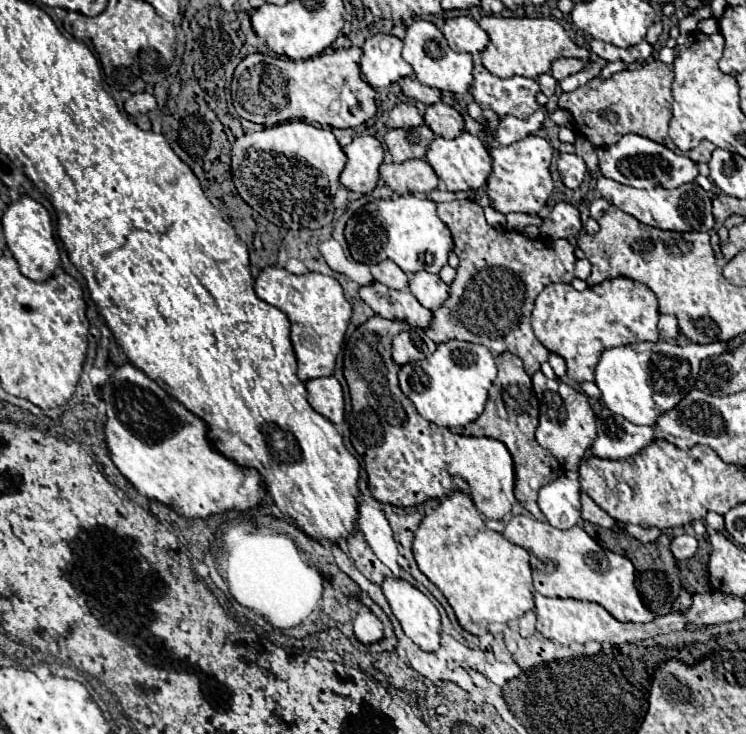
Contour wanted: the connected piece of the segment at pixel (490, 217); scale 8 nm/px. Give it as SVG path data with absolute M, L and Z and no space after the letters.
M485 207L484 214L487 222L495 227L496 229L505 229L506 228L506 216L502 213L496 211L492 207Z

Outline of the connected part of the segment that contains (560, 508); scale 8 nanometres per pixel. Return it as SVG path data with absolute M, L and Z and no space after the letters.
M564 472L540 490L538 506L550 526L568 530L580 522L580 482L576 472Z

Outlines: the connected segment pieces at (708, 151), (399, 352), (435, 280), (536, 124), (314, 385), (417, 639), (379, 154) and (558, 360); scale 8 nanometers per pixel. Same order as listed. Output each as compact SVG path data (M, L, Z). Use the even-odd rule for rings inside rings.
M704 140L702 146L698 146L698 148L694 148L694 150L688 150L686 154L688 154L694 162L708 162L710 156L712 156L712 152L714 152L714 148L716 148L716 146L714 146L712 142Z
M400 332L394 342L392 342L392 358L396 364L408 364L408 362L416 362L422 360L424 354L416 348L416 344L410 338L410 332Z
M414 272L408 280L412 296L428 310L436 310L448 298L448 286L440 280L438 274Z
M540 110L534 112L528 120L518 120L518 118L512 118L512 116L500 118L496 138L492 138L490 130L484 124L484 130L486 130L486 136L488 136L488 146L506 146L506 144L512 144L520 138L536 134L544 126L544 120L546 120L546 114L540 112Z
M334 376L308 380L306 390L308 402L318 414L322 414L334 424L344 420L344 394L340 382Z
M386 578L382 584L384 596L400 620L404 634L424 652L440 650L440 614L436 606L420 590L398 578Z
M356 136L344 148L348 162L340 174L340 184L358 194L370 194L378 186L378 168L384 160L384 148L374 136Z
M551 353L548 363L558 378L562 378L564 375L566 375L566 363L562 357Z

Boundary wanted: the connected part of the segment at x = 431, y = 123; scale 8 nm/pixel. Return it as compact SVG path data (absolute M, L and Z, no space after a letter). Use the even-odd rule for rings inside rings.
M444 102L428 106L424 114L424 122L436 136L442 138L456 138L464 132L462 114Z

